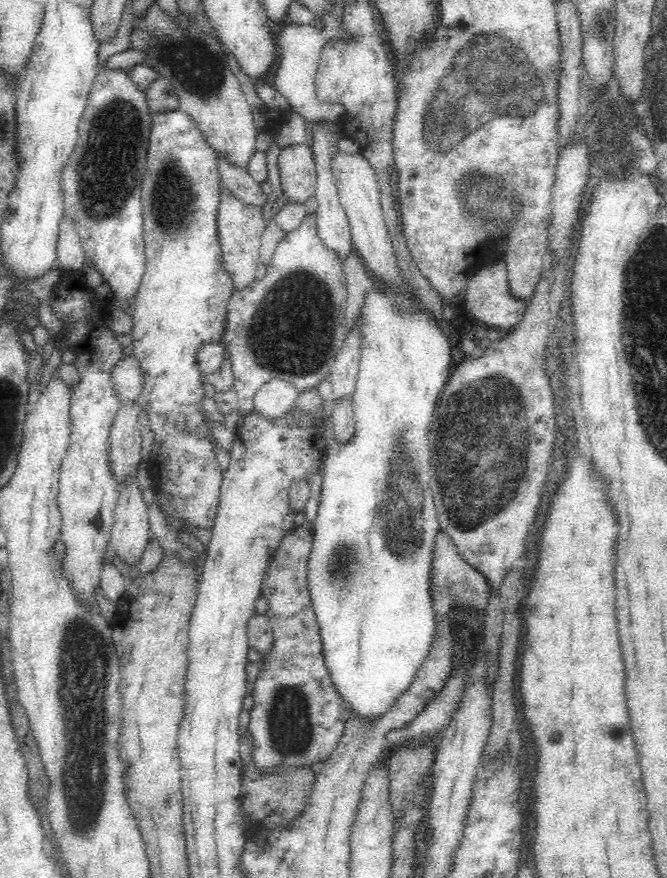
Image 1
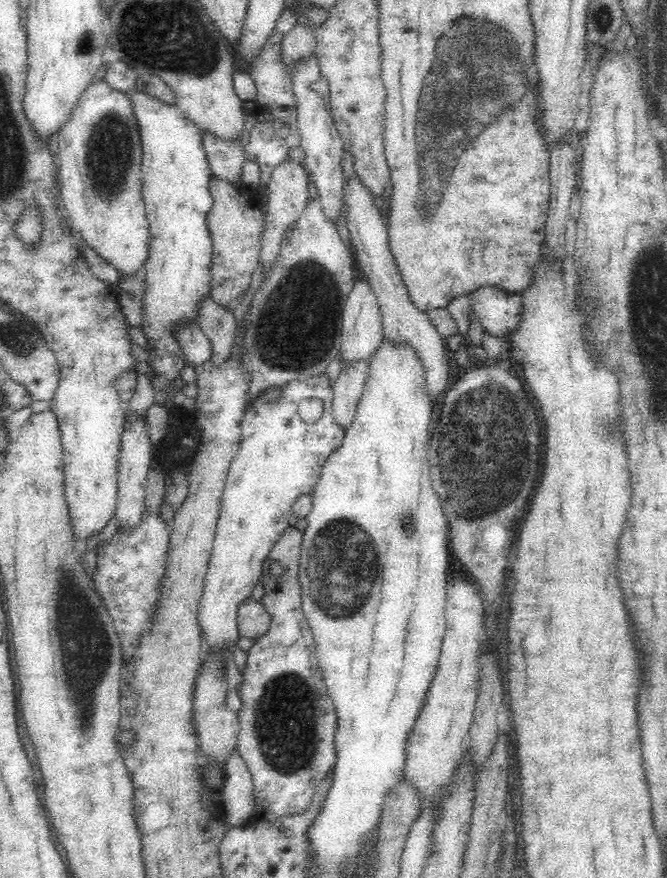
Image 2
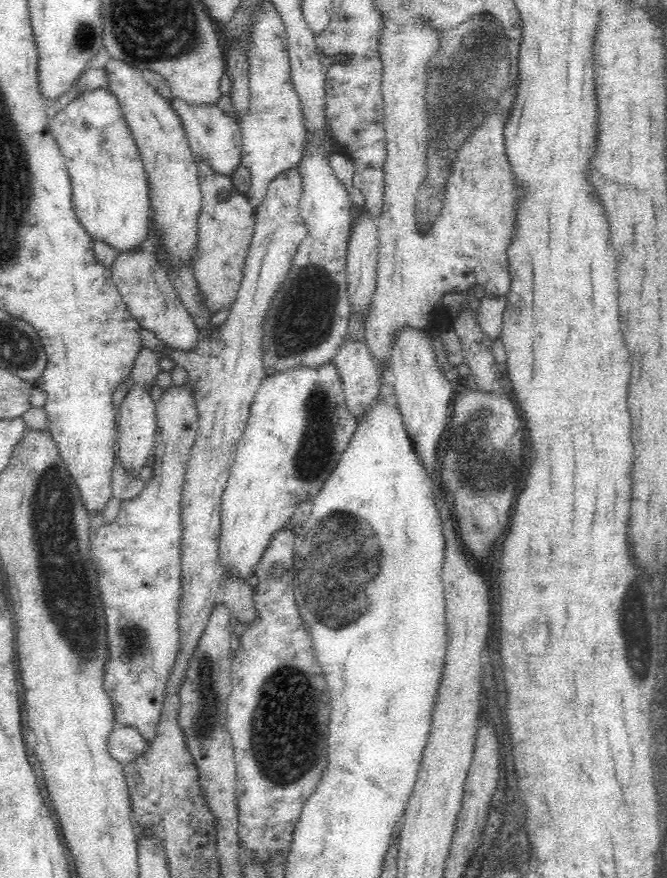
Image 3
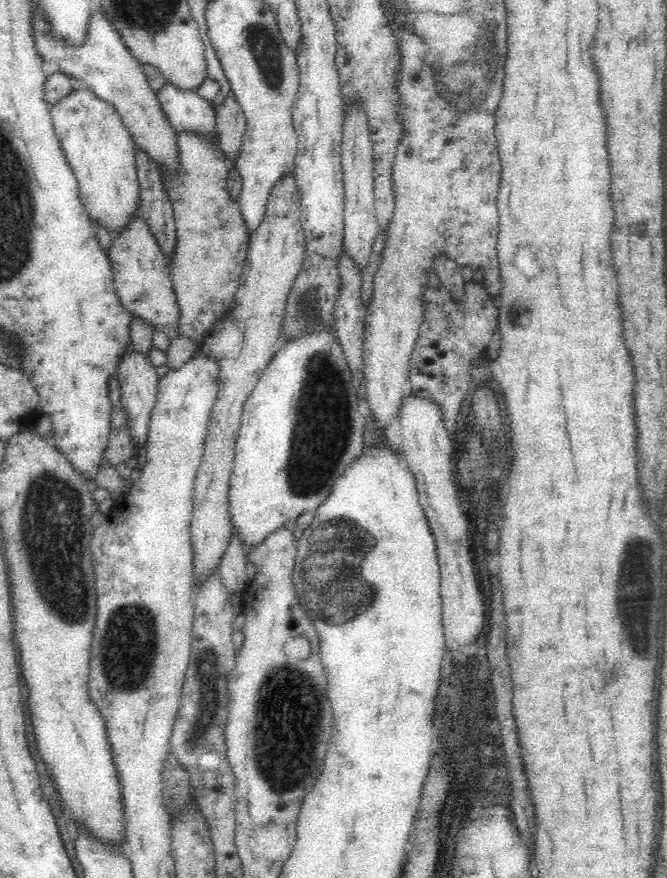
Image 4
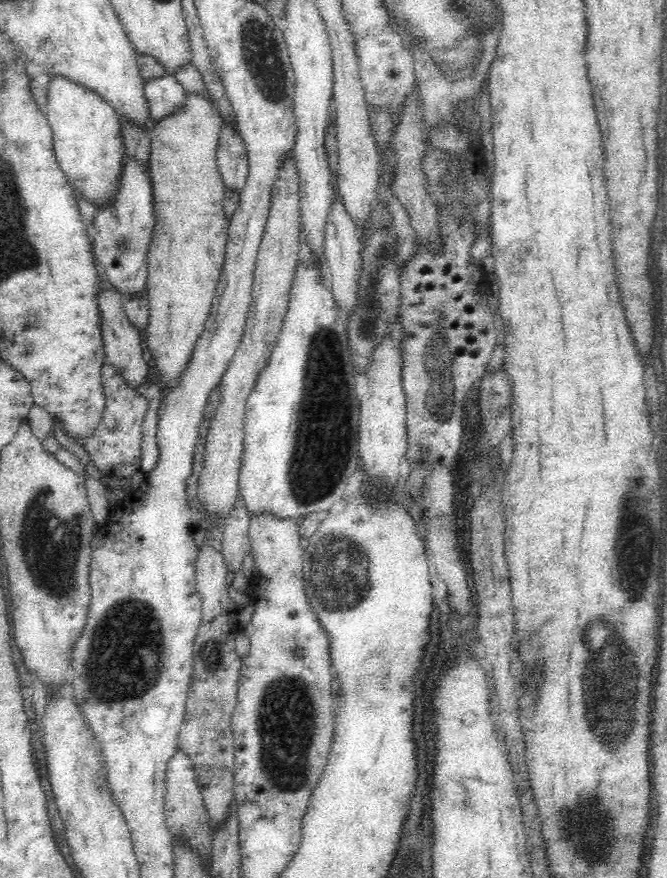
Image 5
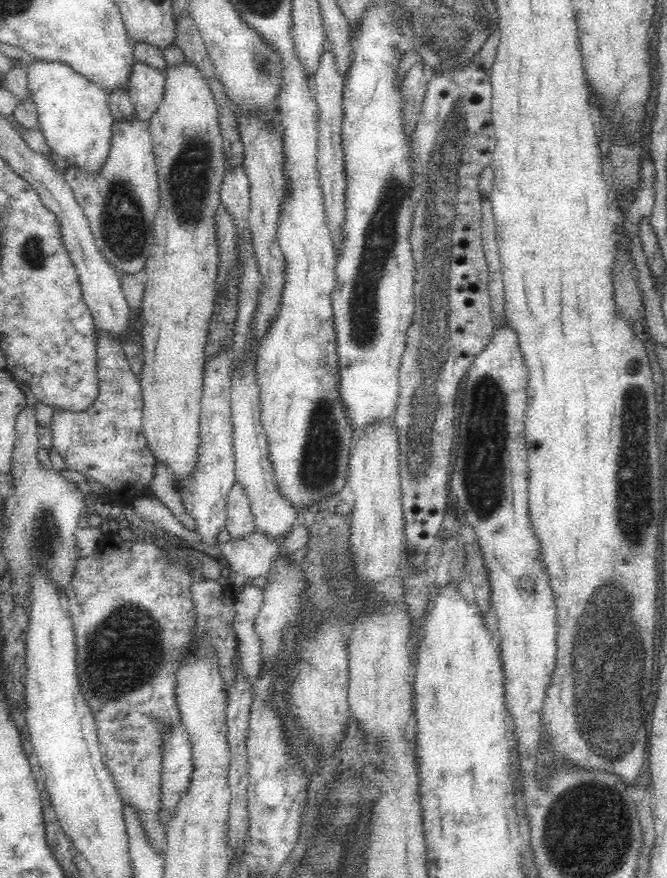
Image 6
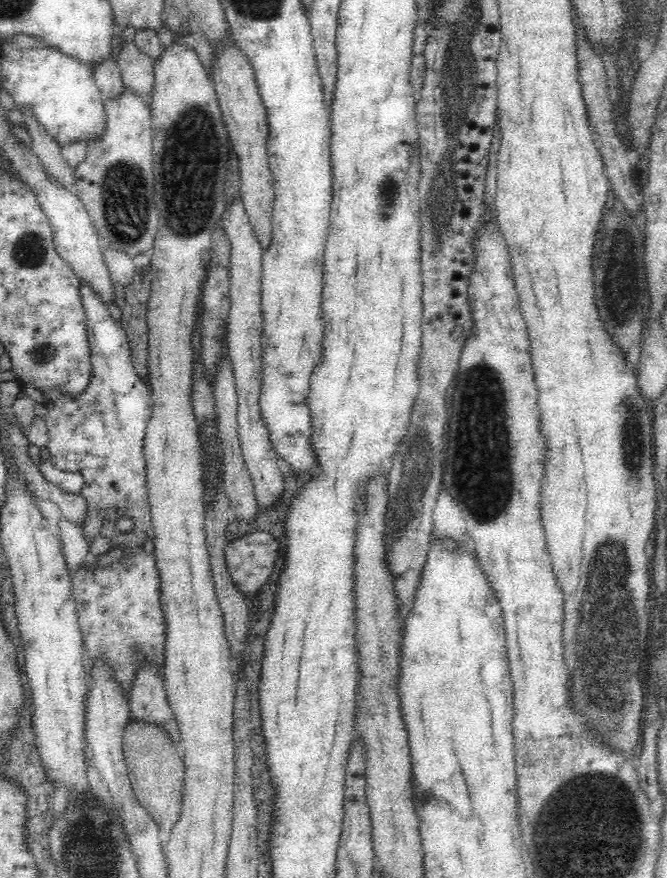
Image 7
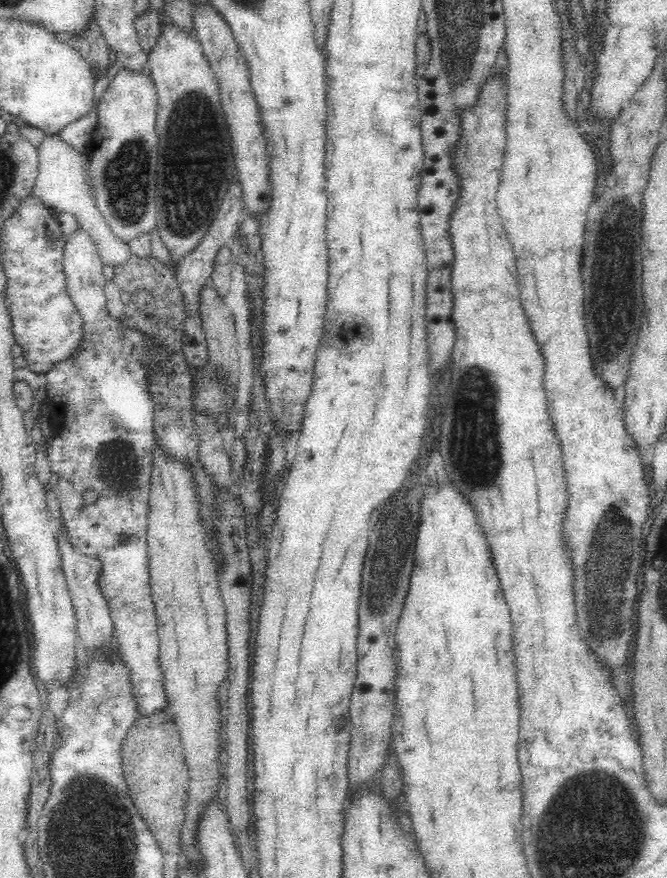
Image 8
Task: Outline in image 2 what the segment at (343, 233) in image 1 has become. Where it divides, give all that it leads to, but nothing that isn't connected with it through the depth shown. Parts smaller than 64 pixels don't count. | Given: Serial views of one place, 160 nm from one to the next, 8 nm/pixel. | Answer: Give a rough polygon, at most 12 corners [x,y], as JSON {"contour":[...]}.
{"contour":[[314,56],[292,81],[305,166],[323,215],[342,217],[345,144],[312,89]]}

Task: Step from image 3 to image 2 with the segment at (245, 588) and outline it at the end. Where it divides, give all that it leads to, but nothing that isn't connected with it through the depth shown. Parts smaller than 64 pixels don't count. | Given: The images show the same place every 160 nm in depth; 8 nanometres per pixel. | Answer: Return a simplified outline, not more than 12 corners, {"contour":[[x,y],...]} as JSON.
{"contour":[[261,602],[240,606],[240,636],[258,640],[272,618]]}

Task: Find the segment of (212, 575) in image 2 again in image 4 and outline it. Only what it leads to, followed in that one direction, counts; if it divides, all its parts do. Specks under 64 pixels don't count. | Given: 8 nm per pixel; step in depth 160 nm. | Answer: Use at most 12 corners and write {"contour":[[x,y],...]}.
{"contour":[[334,330],[287,342],[229,476],[247,552],[316,510],[364,446]]}

